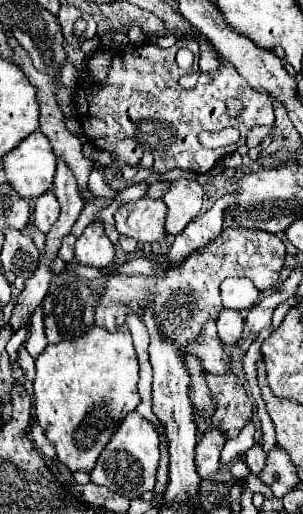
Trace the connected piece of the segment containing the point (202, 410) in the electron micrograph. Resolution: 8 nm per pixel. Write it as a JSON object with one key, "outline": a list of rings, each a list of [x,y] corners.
{"outline":[[[230,209],[224,211],[224,227],[222,233],[210,241],[208,245],[196,249],[180,263],[172,265],[166,255],[156,255],[156,263],[164,265],[164,277],[144,277],[144,275],[112,275],[108,277],[106,289],[102,293],[102,299],[96,307],[96,325],[114,331],[120,327],[128,313],[136,313],[136,317],[142,317],[142,303],[146,299],[154,299],[154,319],[158,323],[158,329],[168,339],[174,339],[182,347],[182,363],[186,363],[186,371],[190,375],[188,383],[188,397],[192,401],[192,411],[198,417],[210,417],[214,411],[214,401],[210,395],[210,387],[206,383],[206,369],[194,355],[186,351],[186,343],[190,339],[198,337],[198,331],[210,321],[218,319],[218,313],[222,311],[222,299],[220,299],[220,283],[226,277],[248,277],[254,281],[258,291],[270,291],[280,281],[280,271],[284,267],[284,241],[274,235],[260,229],[242,229],[232,221]]]}

